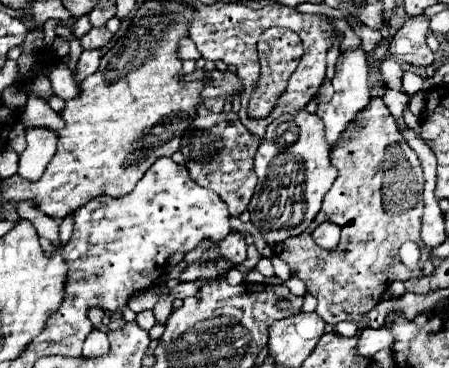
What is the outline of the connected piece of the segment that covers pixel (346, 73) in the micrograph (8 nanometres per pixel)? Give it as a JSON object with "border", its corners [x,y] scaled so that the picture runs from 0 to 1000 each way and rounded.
{"border":[[[808,130],[777,136],[777,141],[759,141],[755,168],[751,168],[751,185],[746,185],[746,212],[742,212],[746,261],[737,266],[737,277],[710,283],[710,299],[706,299],[706,315],[724,332],[724,375],[728,375],[728,391],[737,402],[755,386],[759,364],[768,353],[777,353],[777,337],[795,326],[800,304],[826,272],[822,228],[817,228],[817,201],[822,201],[822,179],[817,179],[817,147],[808,141]]]}

